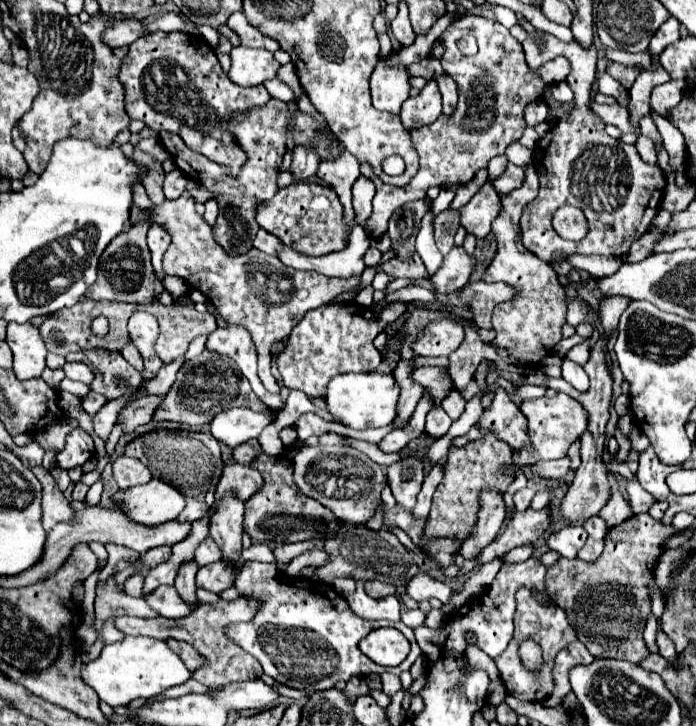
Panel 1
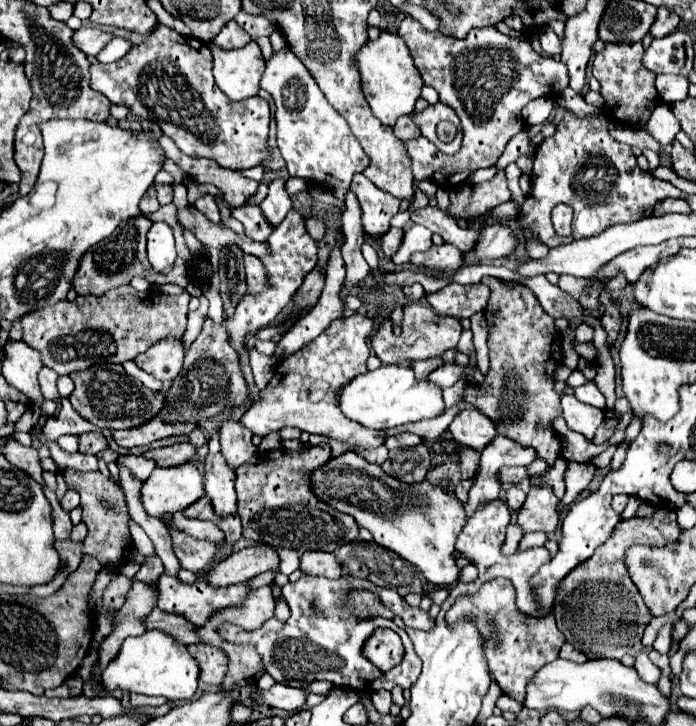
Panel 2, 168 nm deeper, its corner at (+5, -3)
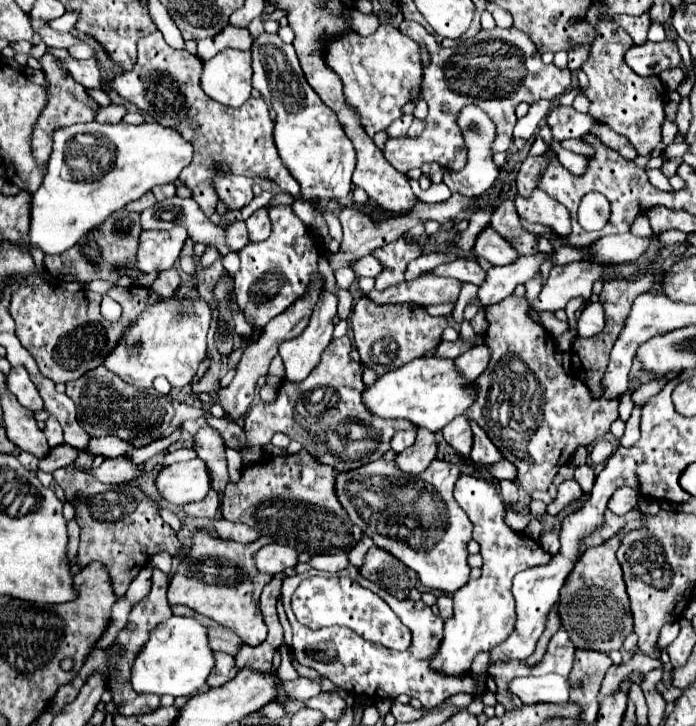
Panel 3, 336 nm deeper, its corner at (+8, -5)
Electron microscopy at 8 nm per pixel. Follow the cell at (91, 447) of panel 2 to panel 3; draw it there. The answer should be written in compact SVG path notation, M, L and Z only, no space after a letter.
M60 444L60 446L52 448L46 458L40 460L40 470L42 472L54 472L56 468L72 466L76 458L78 458L78 450L76 448L72 448L68 444Z

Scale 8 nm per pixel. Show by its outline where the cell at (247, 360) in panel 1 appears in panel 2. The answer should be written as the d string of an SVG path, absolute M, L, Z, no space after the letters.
M293 208L287 212L285 220L271 232L271 236L267 238L267 246L269 246L269 254L261 256L259 260L263 262L263 266L267 270L269 288L263 290L263 292L257 292L257 294L247 292L241 298L241 302L237 304L237 310L235 310L233 318L225 320L225 328L229 332L229 342L241 354L241 370L245 374L245 380L251 386L251 392L253 392L255 400L259 396L259 390L257 390L257 386L253 382L253 374L251 374L251 366L249 366L249 356L247 356L247 350L245 350L245 346L241 342L243 342L243 338L247 334L251 334L251 332L255 334L255 332L263 330L265 326L269 326L275 320L275 316L279 312L283 312L283 308L291 302L293 294L297 292L297 288L303 284L303 278L307 276L307 272L311 272L311 268L315 268L315 264L317 264L317 244L307 234L305 224L303 224L303 216L297 210L293 210Z

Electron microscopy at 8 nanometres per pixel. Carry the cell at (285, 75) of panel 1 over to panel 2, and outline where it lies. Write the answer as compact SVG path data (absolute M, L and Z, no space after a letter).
M283 46L265 60L265 74L259 86L267 90L275 102L277 148L287 162L289 176L311 180L327 190L349 190L353 174L363 172L369 164L369 158L357 138L351 134L345 118L339 116L339 112L335 112L335 108L325 100L317 82L311 80L309 70L289 46Z

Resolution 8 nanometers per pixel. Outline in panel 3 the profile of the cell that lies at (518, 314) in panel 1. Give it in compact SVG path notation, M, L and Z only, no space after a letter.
M508 296L498 304L486 308L488 330L484 334L484 344L488 346L492 360L488 368L476 380L476 402L472 402L472 410L468 410L468 418L474 420L480 428L486 430L490 440L498 446L506 460L510 460L518 468L518 482L528 496L534 492L548 492L558 470L568 464L578 446L590 446L594 440L610 432L612 422L618 418L620 400L604 400L592 398L588 386L584 386L578 378L572 378L562 364L554 358L556 344L548 330L534 322L530 316L530 304L526 298Z

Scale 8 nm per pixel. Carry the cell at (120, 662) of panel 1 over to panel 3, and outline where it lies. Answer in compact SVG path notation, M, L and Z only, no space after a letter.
M172 616L152 630L150 640L136 654L132 664L132 688L138 694L170 694L174 698L192 696L206 684L212 666L214 658L208 646L206 628L192 618Z

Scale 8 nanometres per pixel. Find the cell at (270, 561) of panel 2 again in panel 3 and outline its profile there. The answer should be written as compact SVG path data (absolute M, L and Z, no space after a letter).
M268 544L262 546L256 554L254 554L254 562L256 568L262 574L278 574L284 572L286 568L292 568L298 560L296 560L296 550L290 546L282 546L282 544Z

